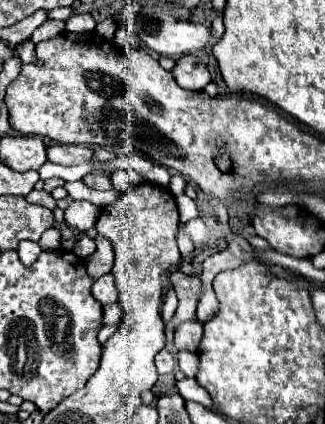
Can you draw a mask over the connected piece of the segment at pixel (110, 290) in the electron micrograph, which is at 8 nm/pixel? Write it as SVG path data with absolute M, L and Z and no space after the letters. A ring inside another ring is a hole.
M104 274L102 278L98 278L94 282L94 286L92 286L92 294L104 306L116 302L118 300L118 284L114 282L114 276L112 274Z

